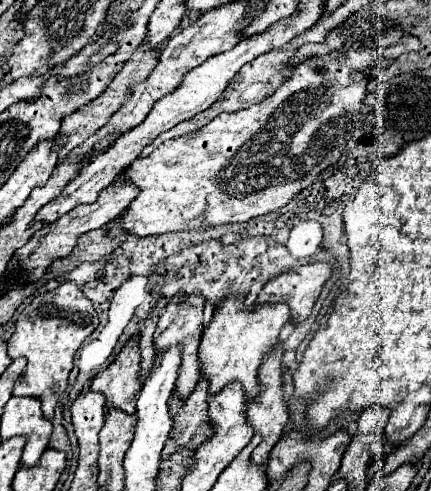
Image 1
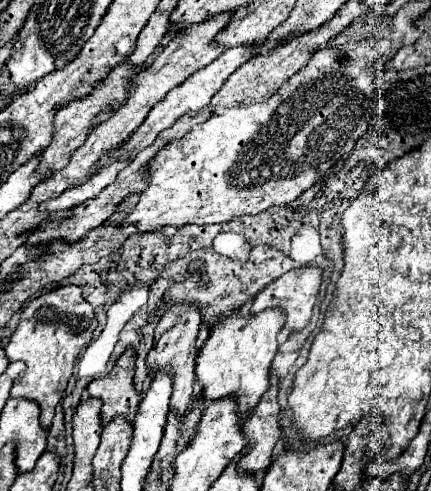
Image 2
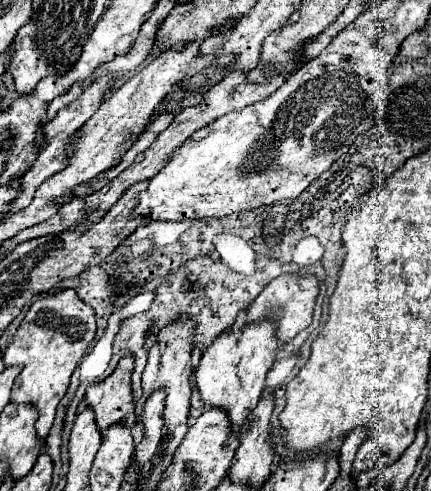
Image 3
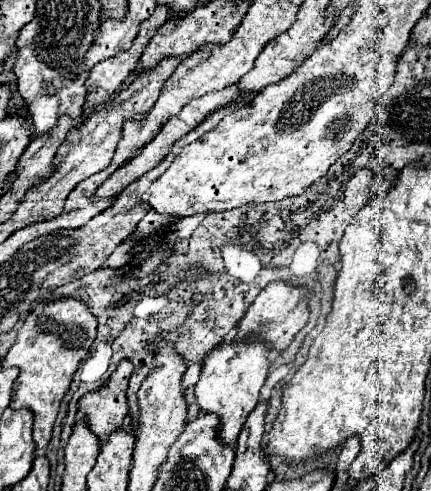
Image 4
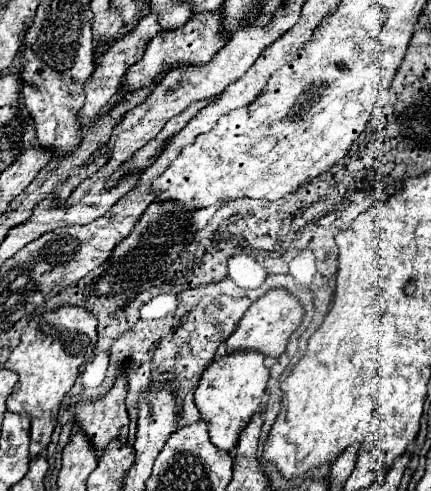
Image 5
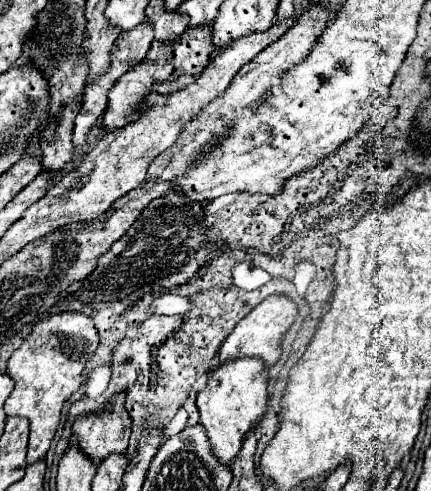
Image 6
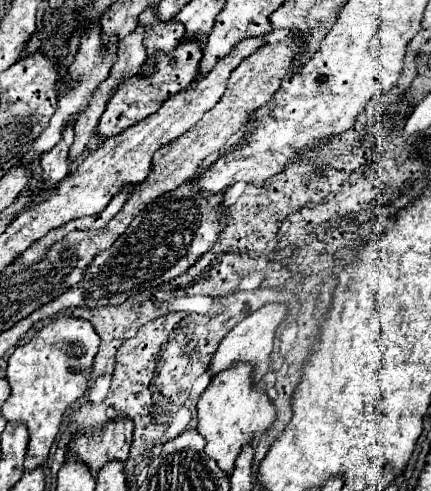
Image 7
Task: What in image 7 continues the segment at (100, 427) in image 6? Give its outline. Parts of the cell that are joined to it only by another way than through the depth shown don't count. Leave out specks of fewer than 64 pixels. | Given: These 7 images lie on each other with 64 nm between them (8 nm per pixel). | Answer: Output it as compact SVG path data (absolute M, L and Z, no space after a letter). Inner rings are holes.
M120 420L116 424L106 424L96 432L80 432L70 442L68 454L86 464L92 474L98 474L108 462L128 460L132 430L134 424L130 420Z

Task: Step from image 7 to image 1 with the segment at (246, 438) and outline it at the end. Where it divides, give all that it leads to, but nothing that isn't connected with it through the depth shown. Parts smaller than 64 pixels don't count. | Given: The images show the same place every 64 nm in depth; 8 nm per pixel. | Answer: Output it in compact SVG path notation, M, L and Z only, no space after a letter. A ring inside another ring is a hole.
M232 298L220 304L220 310L216 308L212 322L204 330L202 344L200 344L200 376L208 380L210 388L208 394L214 396L222 392L228 384L240 382L246 394L246 400L254 400L262 388L262 382L258 378L260 366L264 364L264 358L278 342L280 328L290 320L290 312L286 304L268 304L268 306L252 306L246 308L244 298Z

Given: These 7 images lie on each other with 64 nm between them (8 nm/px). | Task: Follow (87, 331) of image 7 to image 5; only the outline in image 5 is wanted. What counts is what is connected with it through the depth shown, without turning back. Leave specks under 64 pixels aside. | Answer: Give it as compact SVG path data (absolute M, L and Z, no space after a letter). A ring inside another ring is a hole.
M62 306L58 310L32 318L26 332L22 334L20 344L6 360L4 368L18 374L18 382L8 396L6 408L14 414L26 414L32 420L30 458L36 458L50 444L60 404L80 376L80 366L92 358L96 340L96 318L84 308Z

